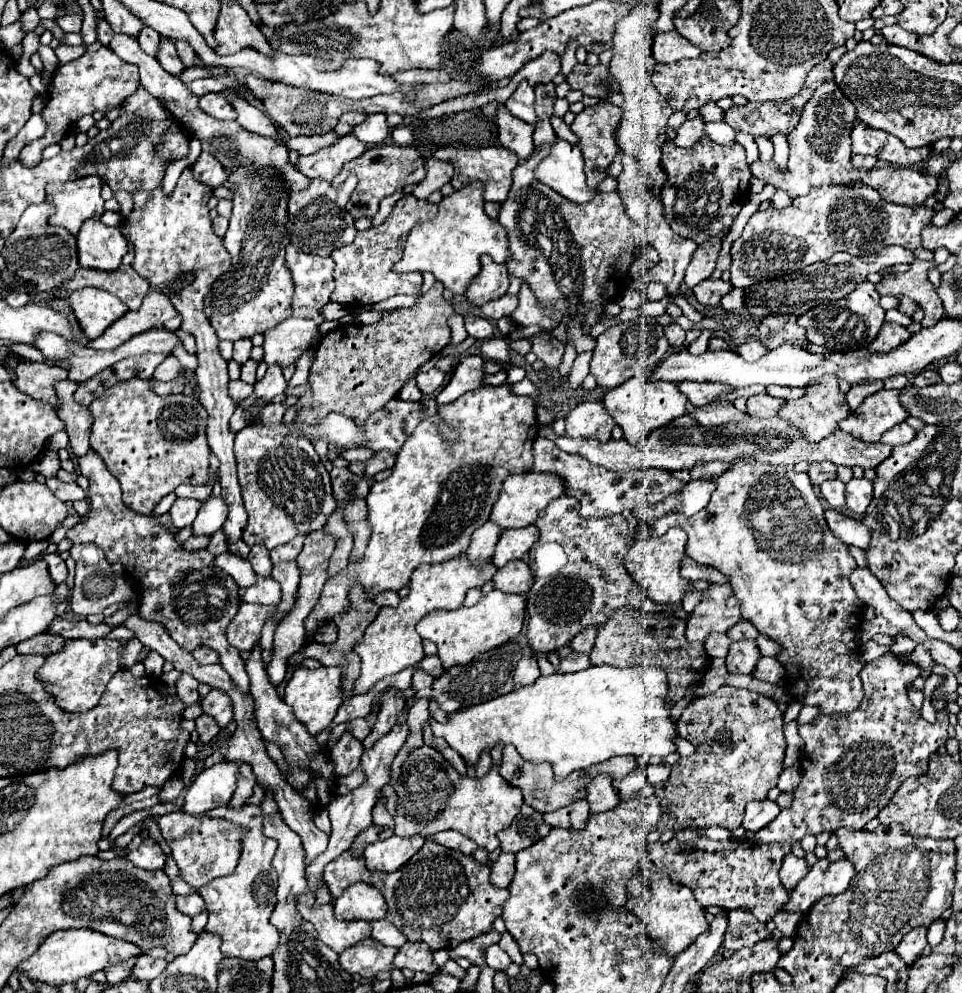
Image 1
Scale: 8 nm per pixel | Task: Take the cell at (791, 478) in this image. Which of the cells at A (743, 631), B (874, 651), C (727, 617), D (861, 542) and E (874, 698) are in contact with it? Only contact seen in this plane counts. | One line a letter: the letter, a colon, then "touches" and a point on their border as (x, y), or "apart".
A: touches (752, 625)
B: touches (860, 652)
C: touches (734, 604)
D: touches (831, 531)
E: touches (860, 702)

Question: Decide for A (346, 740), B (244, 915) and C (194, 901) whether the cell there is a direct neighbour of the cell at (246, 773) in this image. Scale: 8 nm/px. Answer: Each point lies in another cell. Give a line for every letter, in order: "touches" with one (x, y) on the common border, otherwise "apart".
A: apart
B: touches (235, 807)
C: apart

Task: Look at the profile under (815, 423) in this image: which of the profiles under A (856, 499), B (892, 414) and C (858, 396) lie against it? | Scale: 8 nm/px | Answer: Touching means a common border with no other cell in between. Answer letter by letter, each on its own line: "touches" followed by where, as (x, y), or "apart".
A: apart
B: touches (844, 418)
C: touches (848, 403)

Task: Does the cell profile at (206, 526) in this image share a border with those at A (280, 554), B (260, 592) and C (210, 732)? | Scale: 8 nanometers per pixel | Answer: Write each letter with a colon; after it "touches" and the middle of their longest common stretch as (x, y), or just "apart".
A: apart
B: apart
C: apart

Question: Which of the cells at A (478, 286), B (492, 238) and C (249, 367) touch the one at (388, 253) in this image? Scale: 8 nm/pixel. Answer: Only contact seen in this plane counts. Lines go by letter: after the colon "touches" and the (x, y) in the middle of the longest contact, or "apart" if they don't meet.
A: apart
B: touches (404, 244)
C: apart

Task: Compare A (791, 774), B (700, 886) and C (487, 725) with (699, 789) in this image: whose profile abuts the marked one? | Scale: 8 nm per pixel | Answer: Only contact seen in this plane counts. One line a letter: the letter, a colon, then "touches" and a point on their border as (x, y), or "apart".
A: touches (778, 777)
B: touches (687, 829)
C: touches (676, 728)

